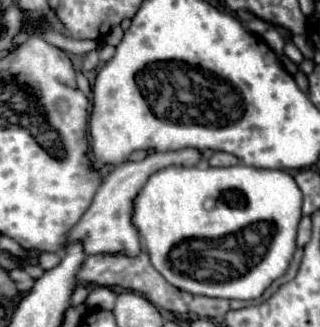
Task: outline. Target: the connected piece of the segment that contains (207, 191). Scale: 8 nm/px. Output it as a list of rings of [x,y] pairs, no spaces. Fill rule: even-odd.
[[[235,164],[235,166],[227,166],[227,168],[213,168],[213,166],[169,166],[159,170],[157,174],[153,174],[147,184],[143,186],[143,190],[139,192],[137,200],[135,200],[135,214],[133,214],[133,224],[137,226],[137,230],[141,232],[141,236],[145,238],[145,250],[153,262],[153,268],[171,284],[177,286],[183,292],[191,292],[191,294],[201,294],[201,296],[211,296],[211,298],[235,298],[235,300],[253,300],[259,298],[263,294],[263,290],[279,276],[285,274],[289,260],[295,252],[295,236],[297,236],[297,224],[301,220],[301,200],[299,200],[299,186],[295,184],[293,176],[289,172],[283,170],[265,170],[265,168],[253,168],[253,166],[245,166],[245,164]],[[265,224],[265,232],[269,230],[269,238],[265,234],[265,242],[269,246],[261,246],[261,258],[247,258],[245,254],[237,254],[233,252],[233,258],[227,258],[229,252],[219,248],[219,240],[225,240],[229,236],[243,236],[243,230],[249,230],[253,226]]]

